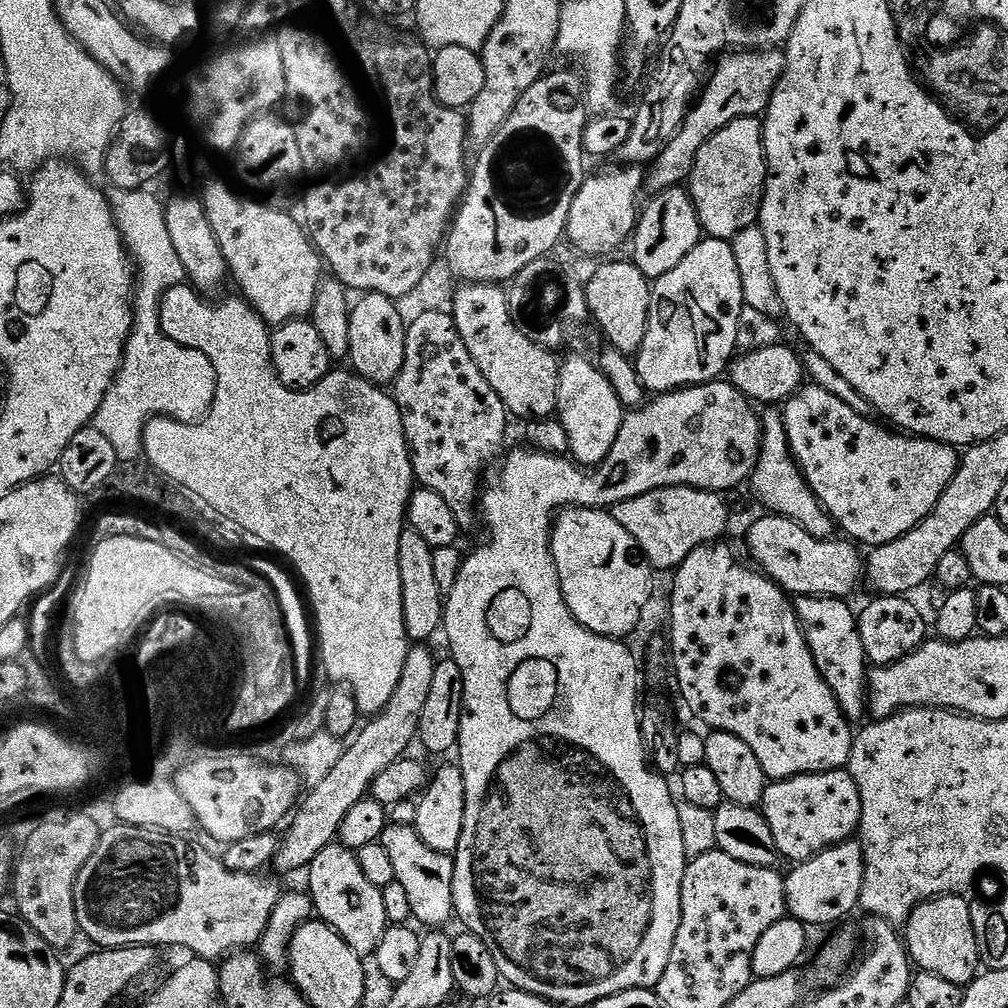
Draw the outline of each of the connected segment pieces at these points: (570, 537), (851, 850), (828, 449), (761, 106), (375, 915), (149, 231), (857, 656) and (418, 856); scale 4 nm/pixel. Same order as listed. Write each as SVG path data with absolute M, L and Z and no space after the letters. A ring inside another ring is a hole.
M566 508L557 515L552 526L552 557L558 570L562 594L570 614L586 630L599 636L628 638L639 629L642 606L651 594L653 567L645 560L640 547L626 534L623 526L612 517L611 511L603 508Z
M859 839L844 840L835 844L809 860L801 860L795 865L792 873L784 876L784 889L786 890L787 915L793 920L801 920L806 926L812 924L836 924L843 916L857 911L860 895L862 894L862 878L864 877L864 851Z
M811 382L805 383L789 398L783 405L782 415L784 418L784 433L788 435L788 449L791 450L792 459L796 461L801 476L808 484L808 489L818 498L820 505L828 511L833 525L839 531L841 528L845 532L841 533L849 541L860 546L863 546L863 544L868 544L867 546L889 544L898 538L902 538L902 534L917 528L928 517L930 510L934 510L934 506L938 506L938 498L942 498L942 490L946 490L946 486L950 486L950 478L954 478L956 467L960 464L961 453L953 445L939 444L936 440L925 440L911 434L901 434L899 431L889 430L883 423L880 423L881 425L875 424L875 419L858 414L850 406L846 406L846 402L842 402L842 398L834 398L834 394L830 394L830 390L822 390L817 384Z
M736 50L721 55L718 63L720 65L716 69L711 69L712 77L709 80L707 77L698 99L689 107L688 116L678 134L674 134L672 141L660 151L658 158L647 169L646 184L653 193L683 185L692 173L698 150L702 150L710 137L722 130L722 126L738 118L759 117L768 111L772 92L784 73L786 58L780 50Z
M333 842L308 865L306 875L308 875L306 891L312 898L315 915L329 924L347 942L350 950L354 950L361 958L371 957L378 950L378 942L382 942L382 934L390 925L386 918L386 906L382 906L382 891L366 879L366 874L362 874L362 866L358 866L355 851L339 842Z
M147 191L120 192L111 197L111 215L120 232L120 239L128 249L131 263L134 265L134 319L132 333L128 336L128 345L124 347L124 361L120 363L120 373L110 386L102 406L96 411L94 426L98 434L103 434L114 446L114 454L118 454L121 462L136 462L144 451L144 427L149 420L157 416L166 416L169 420L177 420L183 424L194 424L203 420L214 402L216 393L216 375L214 366L210 366L210 358L198 350L190 350L178 342L174 342L162 330L160 325L160 299L171 290L185 283L184 267L178 262L178 254L174 251L174 242L170 242L169 231L165 228L163 205Z
M798 596L794 607L800 619L800 628L804 632L806 642L810 646L810 654L814 658L814 666L818 666L818 674L830 686L842 714L850 721L863 721L868 706L868 674L870 665L868 655L862 646L862 634L857 613L852 612L847 599L836 600L832 596Z
M389 823L384 829L379 844L386 846L390 854L390 862L394 866L396 880L402 882L406 895L410 897L412 920L417 925L425 924L423 927L428 930L443 929L444 923L448 919L451 921L454 916L452 903L454 902L455 859L449 853L430 850L430 846L422 842L422 838L411 823Z

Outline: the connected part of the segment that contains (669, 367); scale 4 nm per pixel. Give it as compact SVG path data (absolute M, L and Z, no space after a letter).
M701 239L700 244L694 246L694 250L690 250L690 254L686 254L686 258L682 258L682 262L678 262L678 266L674 266L674 270L670 270L670 274L662 274L662 278L658 278L652 284L652 301L650 302L650 318L646 326L646 338L634 357L636 373L645 389L652 394L675 392L677 388L689 388L695 384L709 384L712 380L721 379L729 371L730 365L738 352L736 347L738 342L738 318L741 316L743 309L742 278L738 278L738 262L734 262L734 250L731 243L727 240Z

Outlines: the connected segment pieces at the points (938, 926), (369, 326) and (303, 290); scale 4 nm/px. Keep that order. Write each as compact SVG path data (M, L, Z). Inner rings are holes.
M963 895L938 896L920 904L910 914L902 932L908 955L919 971L938 974L938 978L961 986L971 984L981 967L978 938L974 938L972 904L964 899Z
M369 292L352 304L350 314L350 350L347 359L352 360L351 371L364 380L381 386L391 385L402 370L406 358L406 334L408 324L399 312L397 301L377 292Z
M208 184L202 195L210 230L214 230L218 246L222 246L222 258L226 258L231 279L236 279L240 287L239 295L269 326L311 317L322 279L320 253L313 248L297 217L295 220L271 203L248 196L235 192L228 184Z

